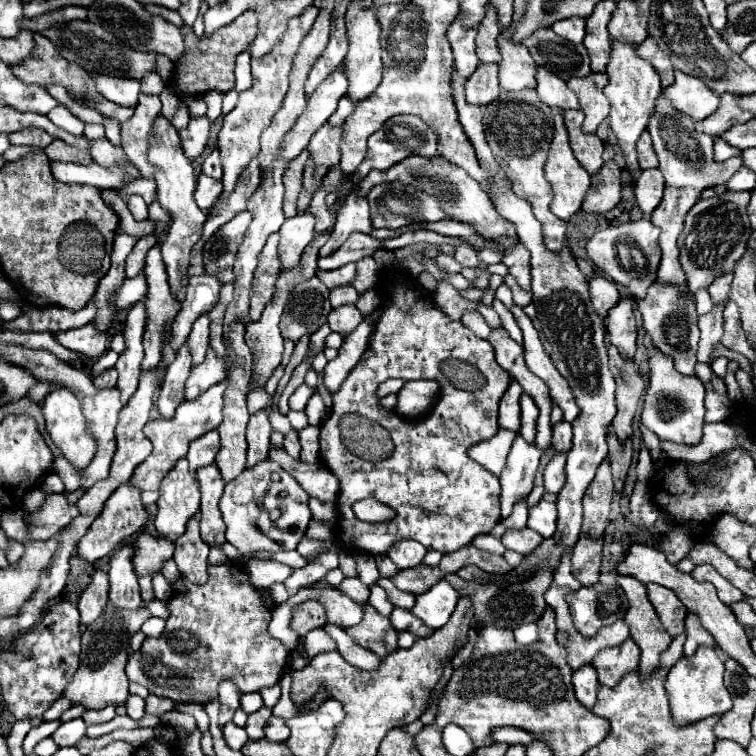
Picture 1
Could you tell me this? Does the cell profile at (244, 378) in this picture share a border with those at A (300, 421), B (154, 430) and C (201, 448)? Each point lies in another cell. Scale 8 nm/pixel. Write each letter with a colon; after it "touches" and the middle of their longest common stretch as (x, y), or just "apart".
A: apart
B: touches (222, 402)
C: touches (219, 443)

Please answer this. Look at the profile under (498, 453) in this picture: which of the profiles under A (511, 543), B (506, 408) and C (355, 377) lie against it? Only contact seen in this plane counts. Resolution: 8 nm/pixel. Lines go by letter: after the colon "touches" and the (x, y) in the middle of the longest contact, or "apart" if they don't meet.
A: apart
B: touches (508, 430)
C: touches (478, 461)

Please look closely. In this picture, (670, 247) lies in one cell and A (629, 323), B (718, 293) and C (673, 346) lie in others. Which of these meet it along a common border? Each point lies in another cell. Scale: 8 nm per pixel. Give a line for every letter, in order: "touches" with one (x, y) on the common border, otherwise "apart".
A: apart
B: apart
C: touches (671, 286)

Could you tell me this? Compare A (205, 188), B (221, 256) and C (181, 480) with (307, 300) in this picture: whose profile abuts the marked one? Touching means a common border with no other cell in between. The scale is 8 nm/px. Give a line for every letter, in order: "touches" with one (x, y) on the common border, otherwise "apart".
A: apart
B: apart
C: apart

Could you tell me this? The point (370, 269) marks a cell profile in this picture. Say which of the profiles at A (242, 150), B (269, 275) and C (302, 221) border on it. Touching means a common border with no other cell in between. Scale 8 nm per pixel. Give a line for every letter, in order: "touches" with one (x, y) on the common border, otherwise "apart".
A: apart
B: apart
C: apart

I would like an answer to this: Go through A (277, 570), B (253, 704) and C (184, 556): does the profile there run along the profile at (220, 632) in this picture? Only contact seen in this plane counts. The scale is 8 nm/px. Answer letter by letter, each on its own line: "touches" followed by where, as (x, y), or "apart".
A: touches (249, 577)
B: touches (249, 692)
C: touches (198, 583)

